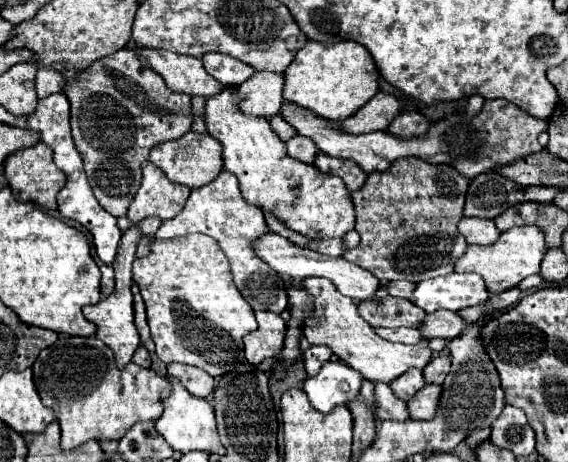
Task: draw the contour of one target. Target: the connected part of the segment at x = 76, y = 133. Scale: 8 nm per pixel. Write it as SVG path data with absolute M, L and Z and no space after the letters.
M121 49L113 55L103 57L101 61L95 61L89 69L81 71L75 79L69 77L65 87L65 95L71 103L71 129L73 129L73 141L83 157L85 173L89 179L89 185L101 203L101 207L115 215L123 217L129 209L129 203L133 201L139 185L141 185L141 169L149 161L149 149L153 145L177 139L185 135L191 129L191 97L185 93L171 91L163 77L155 73L143 55L137 55L133 49Z

